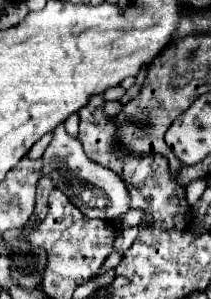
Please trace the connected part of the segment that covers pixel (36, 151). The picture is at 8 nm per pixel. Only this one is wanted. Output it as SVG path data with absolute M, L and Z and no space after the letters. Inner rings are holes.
M47 133L38 142L36 142L28 153L28 158L31 160L38 160L43 155L46 147L50 144L53 137L52 133Z

